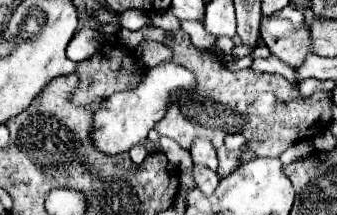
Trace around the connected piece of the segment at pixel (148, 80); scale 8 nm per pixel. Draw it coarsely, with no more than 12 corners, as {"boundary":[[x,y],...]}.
{"boundary":[[173,61],[95,111],[97,149],[115,155],[143,143],[171,93],[193,73]]}

